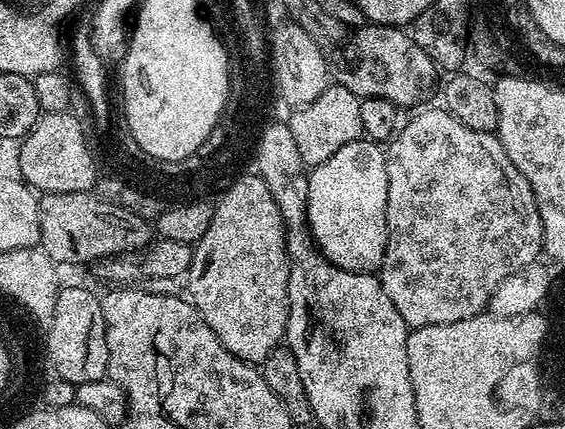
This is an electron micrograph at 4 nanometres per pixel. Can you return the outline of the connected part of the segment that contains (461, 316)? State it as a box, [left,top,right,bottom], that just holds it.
[379,106,543,329]

